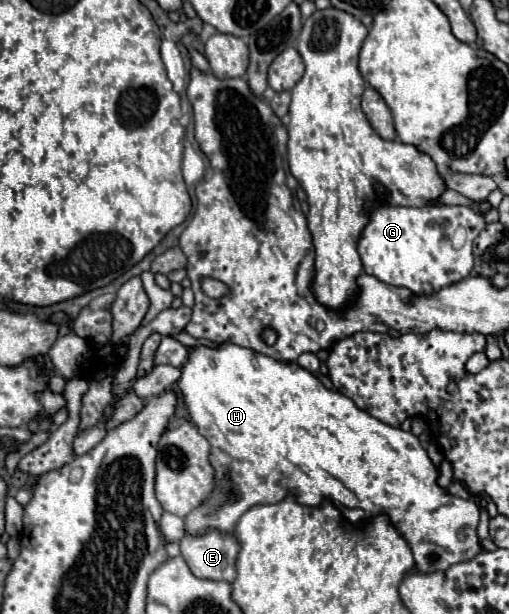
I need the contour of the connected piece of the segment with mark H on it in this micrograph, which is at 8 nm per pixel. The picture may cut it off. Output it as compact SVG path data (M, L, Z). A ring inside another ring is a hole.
M231 343L221 345L219 349L193 347L189 351L189 361L181 369L179 389L193 423L211 445L209 461L215 469L211 495L183 517L187 535L201 535L213 529L221 535L229 535L233 533L237 519L251 507L279 503L293 495L297 503L307 507L321 507L321 499L329 499L339 509L343 521L353 527L363 527L367 519L387 513L391 525L409 543L415 557L415 571L419 573L435 573L435 569L445 571L451 565L471 561L485 551L477 537L477 505L471 499L461 497L455 497L453 501L453 495L439 487L439 471L419 439L357 409L351 399L343 397L339 391L327 389L319 377L307 369L285 365Z

